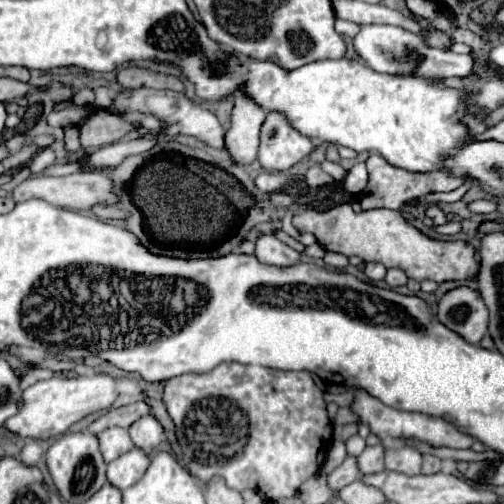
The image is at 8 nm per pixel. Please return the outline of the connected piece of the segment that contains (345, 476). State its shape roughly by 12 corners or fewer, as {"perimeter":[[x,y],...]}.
{"perimeter":[[346,457],[328,475],[328,487],[338,493],[358,479],[356,457]]}

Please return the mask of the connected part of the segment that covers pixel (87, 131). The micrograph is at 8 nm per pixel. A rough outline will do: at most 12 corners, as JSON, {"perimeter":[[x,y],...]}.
{"perimeter":[[98,109],[80,125],[82,147],[100,149],[132,131],[118,115]]}

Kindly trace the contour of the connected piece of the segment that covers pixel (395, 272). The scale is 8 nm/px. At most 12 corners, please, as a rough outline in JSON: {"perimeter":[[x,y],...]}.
{"perimeter":[[388,269],[386,283],[402,287],[408,277],[402,269]]}

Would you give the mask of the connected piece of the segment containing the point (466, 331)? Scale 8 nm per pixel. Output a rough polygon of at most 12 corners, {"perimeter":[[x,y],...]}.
{"perimeter":[[460,287],[438,303],[438,321],[478,345],[488,311],[478,291]]}

